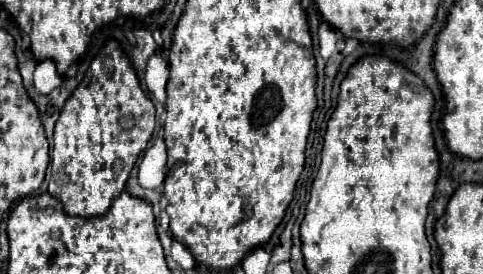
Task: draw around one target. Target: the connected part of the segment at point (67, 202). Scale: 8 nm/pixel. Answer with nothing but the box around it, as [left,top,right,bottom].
[48,41,154,217]

